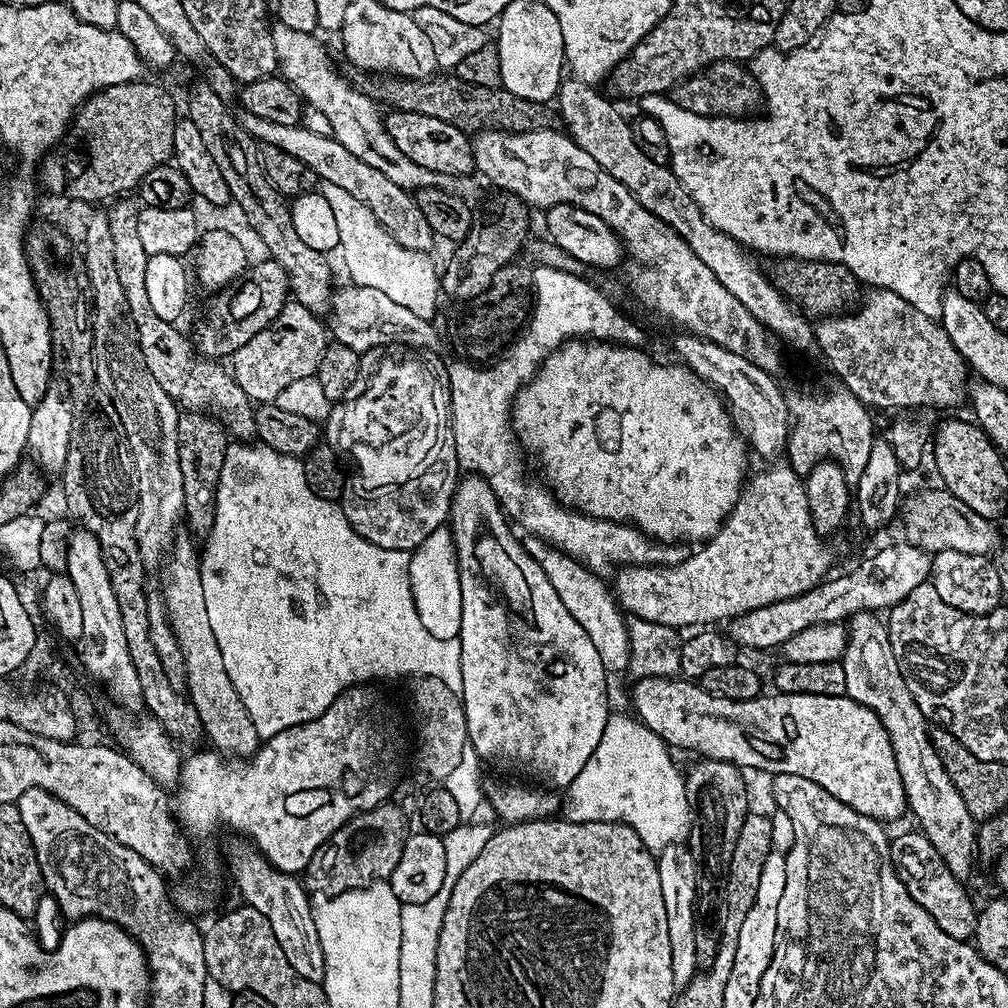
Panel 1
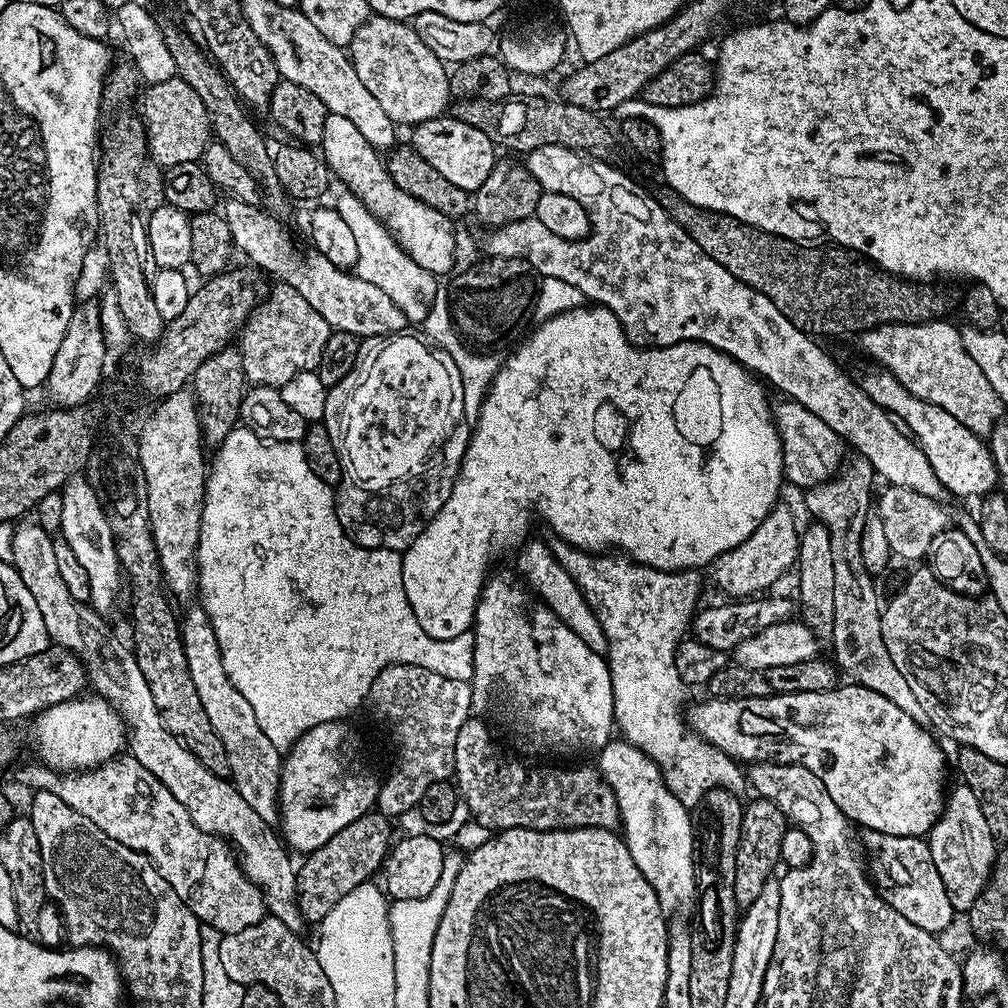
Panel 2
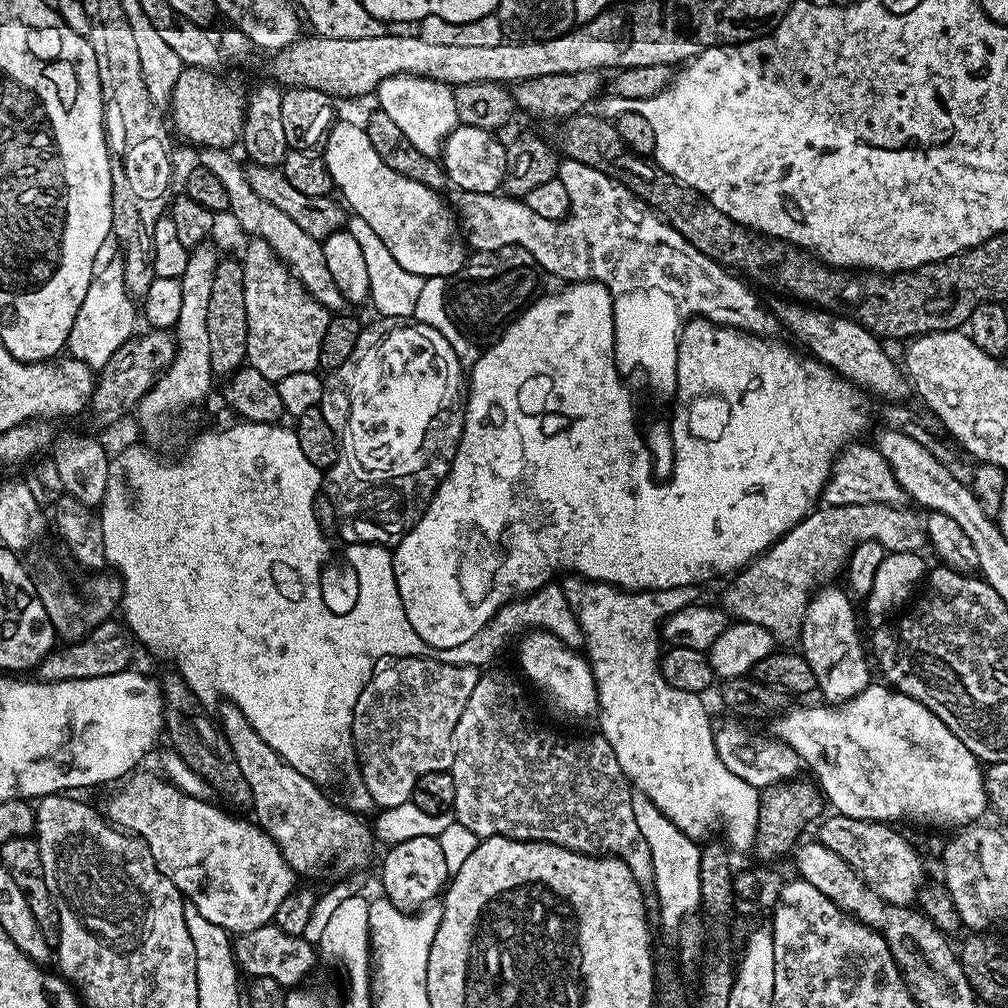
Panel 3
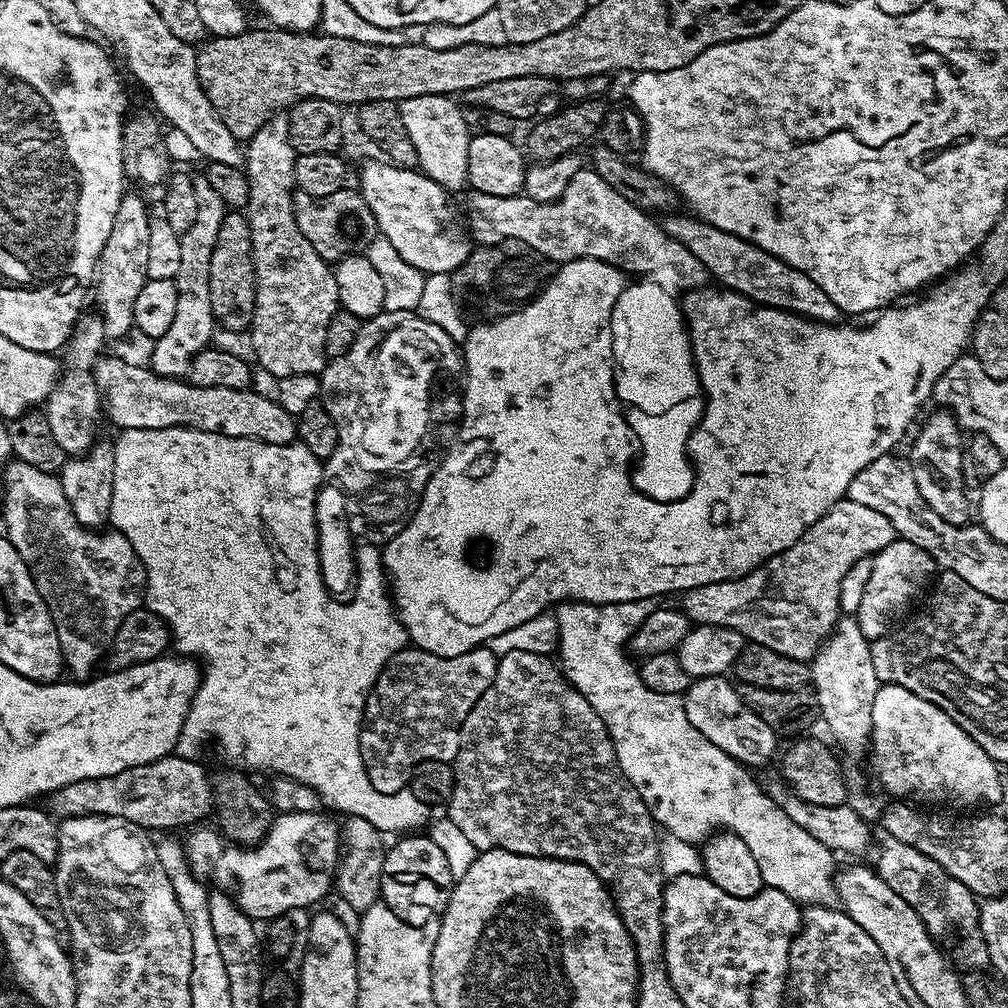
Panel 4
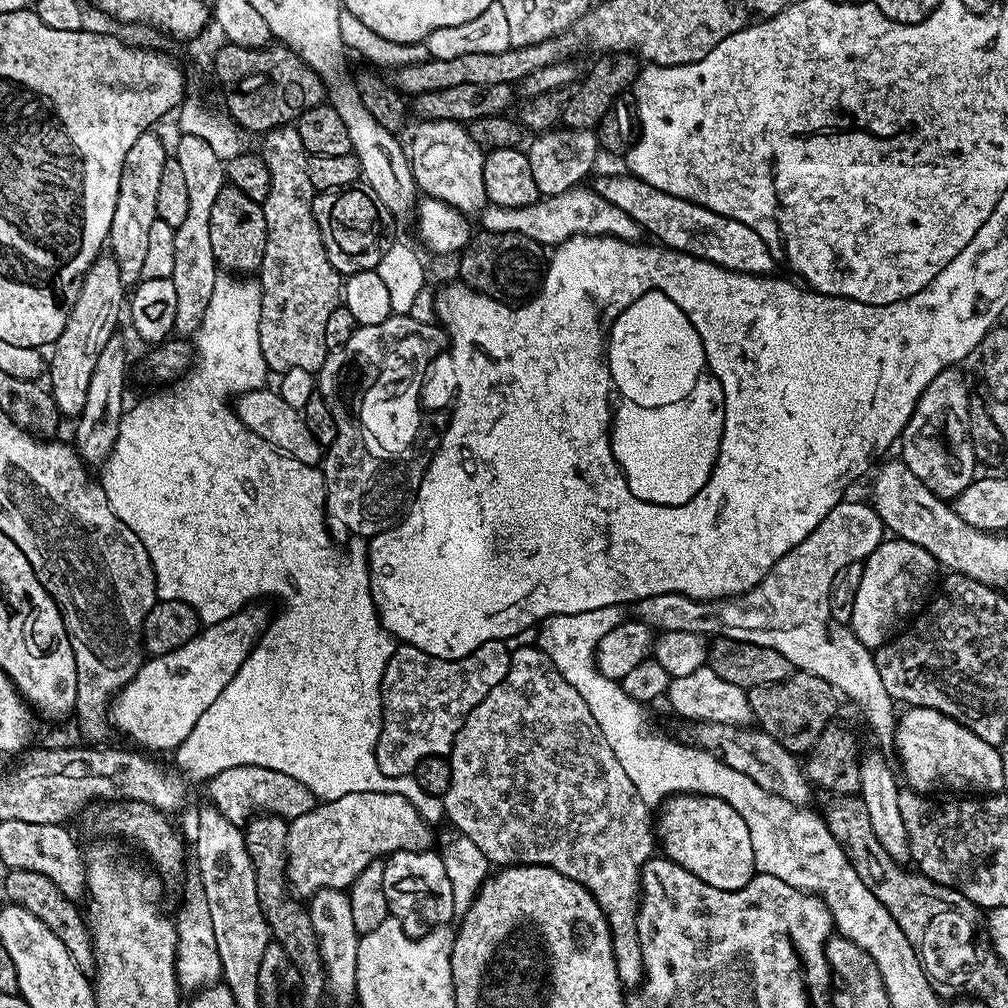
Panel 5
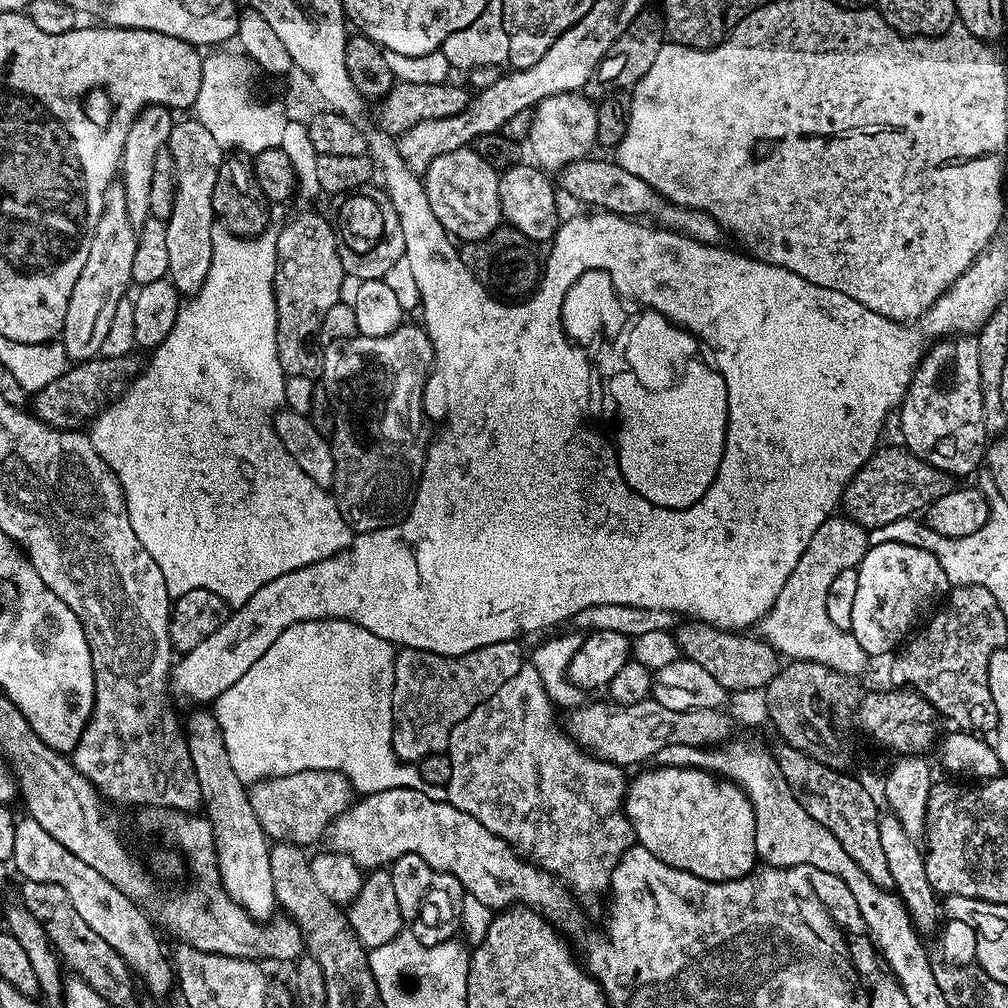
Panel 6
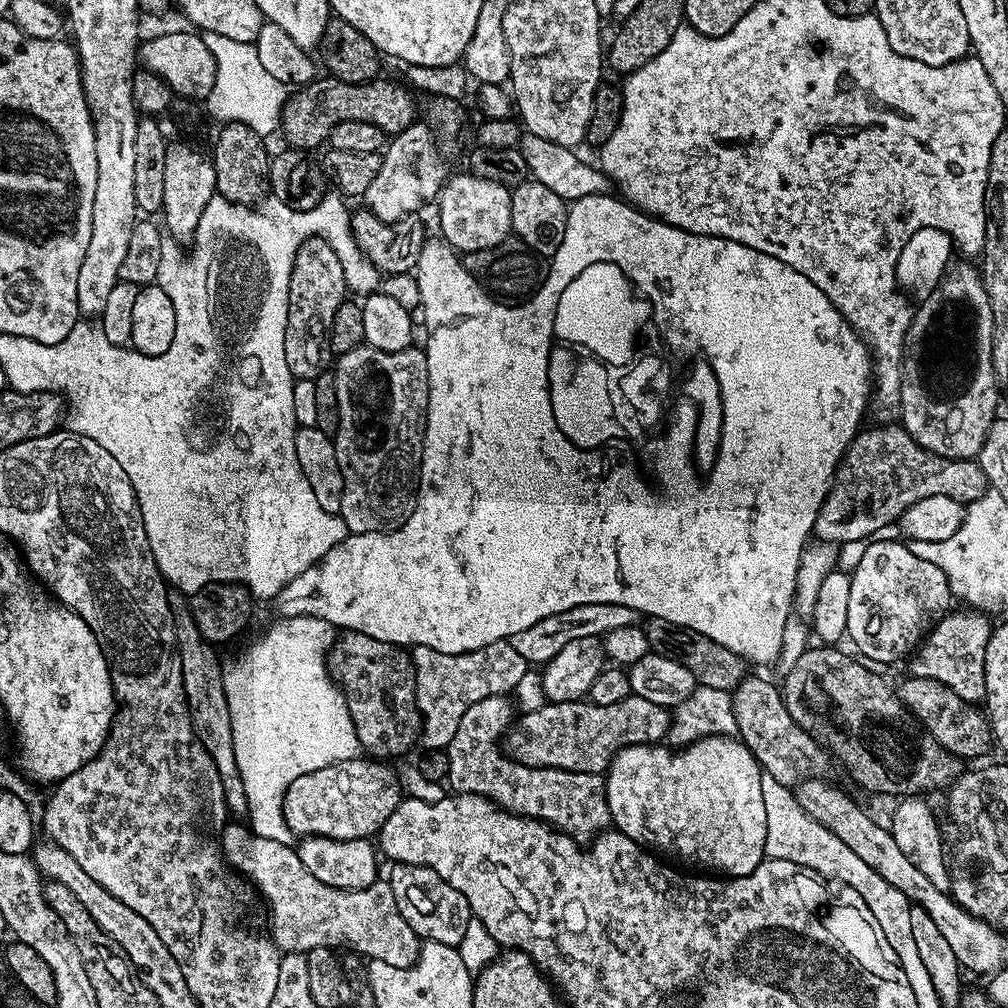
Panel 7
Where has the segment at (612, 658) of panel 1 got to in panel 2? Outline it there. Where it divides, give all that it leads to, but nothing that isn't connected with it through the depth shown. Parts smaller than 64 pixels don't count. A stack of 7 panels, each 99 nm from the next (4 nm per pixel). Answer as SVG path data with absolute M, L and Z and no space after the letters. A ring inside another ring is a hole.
M525 543L519 549L520 557L517 558L516 564L532 579L530 588L538 597L539 603L546 605L562 623L570 626L570 630L574 630L574 634L578 634L578 638L582 638L582 642L586 642L586 646L590 646L590 650L601 654L607 653L606 634L602 630L594 610L590 610L582 590L578 590L574 578L570 578L570 574L566 574L566 570L553 558L552 549L547 543L545 545L532 543Z

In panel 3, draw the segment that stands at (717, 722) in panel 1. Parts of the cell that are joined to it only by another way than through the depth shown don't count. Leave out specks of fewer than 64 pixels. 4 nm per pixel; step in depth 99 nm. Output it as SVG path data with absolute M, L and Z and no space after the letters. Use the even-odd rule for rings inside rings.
M869 683L852 700L835 706L819 702L805 708L789 707L767 721L767 735L790 746L807 767L812 767L827 803L833 804L839 815L877 822L909 820L951 830L979 821L990 808L981 761L922 702L880 684Z

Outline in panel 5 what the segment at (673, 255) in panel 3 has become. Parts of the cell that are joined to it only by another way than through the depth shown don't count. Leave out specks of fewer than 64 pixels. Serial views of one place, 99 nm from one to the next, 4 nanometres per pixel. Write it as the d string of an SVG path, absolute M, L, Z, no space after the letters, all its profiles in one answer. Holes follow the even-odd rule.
M577 185L562 194L547 196L524 207L502 207L489 204L479 213L483 231L492 233L518 232L545 246L555 246L572 236L614 236L620 240L637 241L642 229L625 211L607 202L593 187Z

